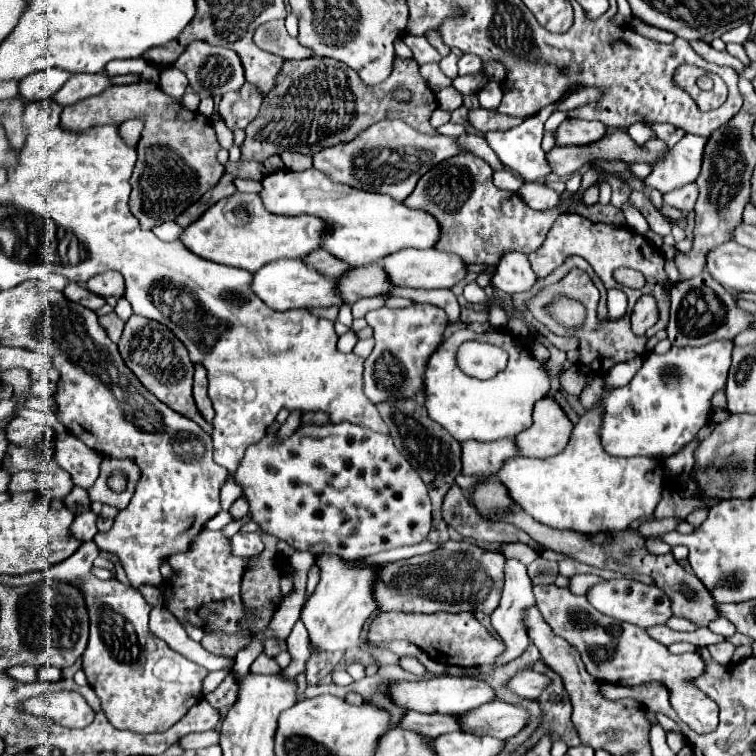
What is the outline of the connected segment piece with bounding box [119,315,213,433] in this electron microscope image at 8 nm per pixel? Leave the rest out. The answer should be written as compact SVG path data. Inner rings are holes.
M131 315L125 323L125 331L119 339L119 351L125 361L125 365L141 379L141 383L165 405L169 405L173 411L193 419L205 433L211 433L213 425L201 417L201 413L195 407L191 385L193 385L193 363L189 359L189 353L185 345L177 339L177 335L167 329L163 323L145 319L141 315Z

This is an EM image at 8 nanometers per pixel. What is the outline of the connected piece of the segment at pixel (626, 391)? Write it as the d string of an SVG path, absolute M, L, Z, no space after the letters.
M711 341L709 345L701 345L701 347L671 347L667 353L663 355L657 355L657 353L649 353L643 357L643 365L641 369L637 371L637 375L633 377L633 381L629 381L629 385L621 387L621 389L612 389L605 391L604 381L602 379L593 379L587 383L585 389L580 395L580 401L586 411L591 410L591 407L595 405L601 398L604 401L605 419L603 419L603 427L601 427L601 441L603 441L603 449L611 455L621 455L621 457L635 457L635 455L647 455L647 457L661 457L661 459L667 459L671 455L675 455L681 447L685 447L691 439L695 439L697 431L709 423L709 417L711 417L711 397L719 391L719 389L725 389L725 381L727 381L727 371L729 371L729 365L731 365L731 351L733 351L733 341Z

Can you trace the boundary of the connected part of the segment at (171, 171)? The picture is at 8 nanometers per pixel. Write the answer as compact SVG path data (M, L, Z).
M131 83L111 85L105 93L75 105L63 107L61 127L69 131L83 131L95 125L121 125L123 117L139 117L145 121L141 141L137 143L137 165L131 177L131 213L139 219L143 229L153 229L165 221L173 221L189 205L203 197L217 185L225 169L217 163L219 141L207 117L185 109L179 101L167 97L157 85Z

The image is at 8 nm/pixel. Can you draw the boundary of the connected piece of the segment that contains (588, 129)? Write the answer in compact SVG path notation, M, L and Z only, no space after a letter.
M565 119L557 129L557 145L591 145L607 133L601 121Z

